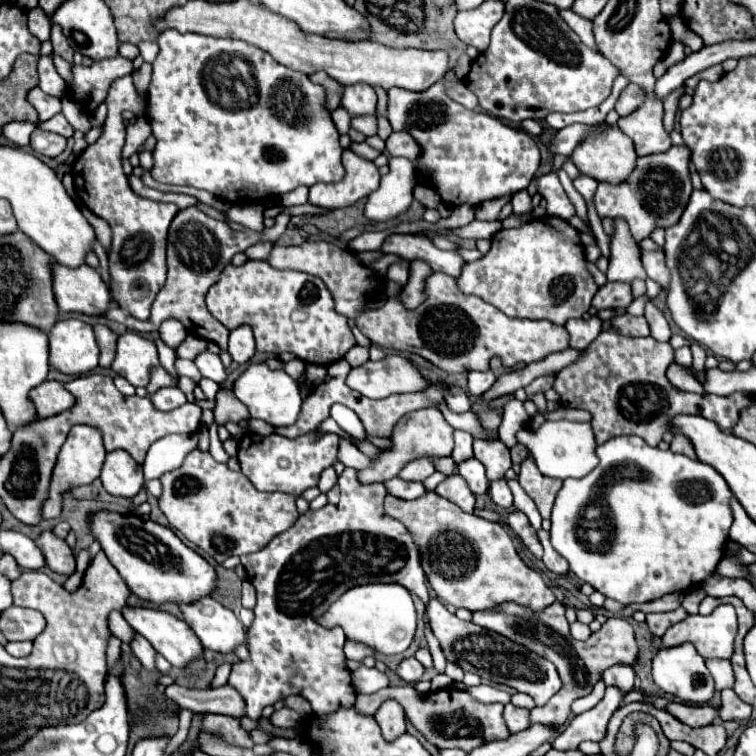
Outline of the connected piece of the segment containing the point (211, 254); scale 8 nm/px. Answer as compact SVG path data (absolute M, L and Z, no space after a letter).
M195 206L179 210L169 226L169 238L167 238L167 282L151 306L151 316L147 320L135 320L131 314L125 314L125 310L119 310L119 308L111 308L103 316L115 322L121 322L129 330L137 330L137 332L157 330L165 318L177 318L179 322L183 322L189 334L211 340L225 350L229 330L207 310L205 294L209 286L217 282L223 268L231 262L233 254L245 252L249 246L263 242L265 238L269 242L277 242L283 236L287 224L289 224L289 216L279 214L277 224L273 228L263 228L261 232L253 232L253 230L235 232L229 228L227 222L215 220Z

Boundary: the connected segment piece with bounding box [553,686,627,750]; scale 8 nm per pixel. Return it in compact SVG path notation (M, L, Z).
M607 686L603 700L595 708L591 708L583 714L577 714L573 718L573 722L569 722L559 732L559 736L553 740L553 748L555 750L575 750L579 746L579 742L583 742L583 740L599 742L599 738L603 738L603 734L605 734L611 714L619 708L619 704L625 696L627 694L621 692L617 686Z

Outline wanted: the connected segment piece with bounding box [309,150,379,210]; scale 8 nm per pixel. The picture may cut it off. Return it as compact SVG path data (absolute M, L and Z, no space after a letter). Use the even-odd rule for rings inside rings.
M343 152L345 178L335 184L313 184L309 188L309 204L335 210L355 204L379 186L379 170L373 162L359 158L355 152Z

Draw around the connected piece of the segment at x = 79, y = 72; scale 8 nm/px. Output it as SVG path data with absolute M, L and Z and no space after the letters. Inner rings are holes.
M115 56L109 60L93 62L91 68L87 66L73 66L73 84L71 94L75 94L75 100L81 106L87 106L91 102L91 112L105 100L109 84L125 74L133 72L133 60Z

